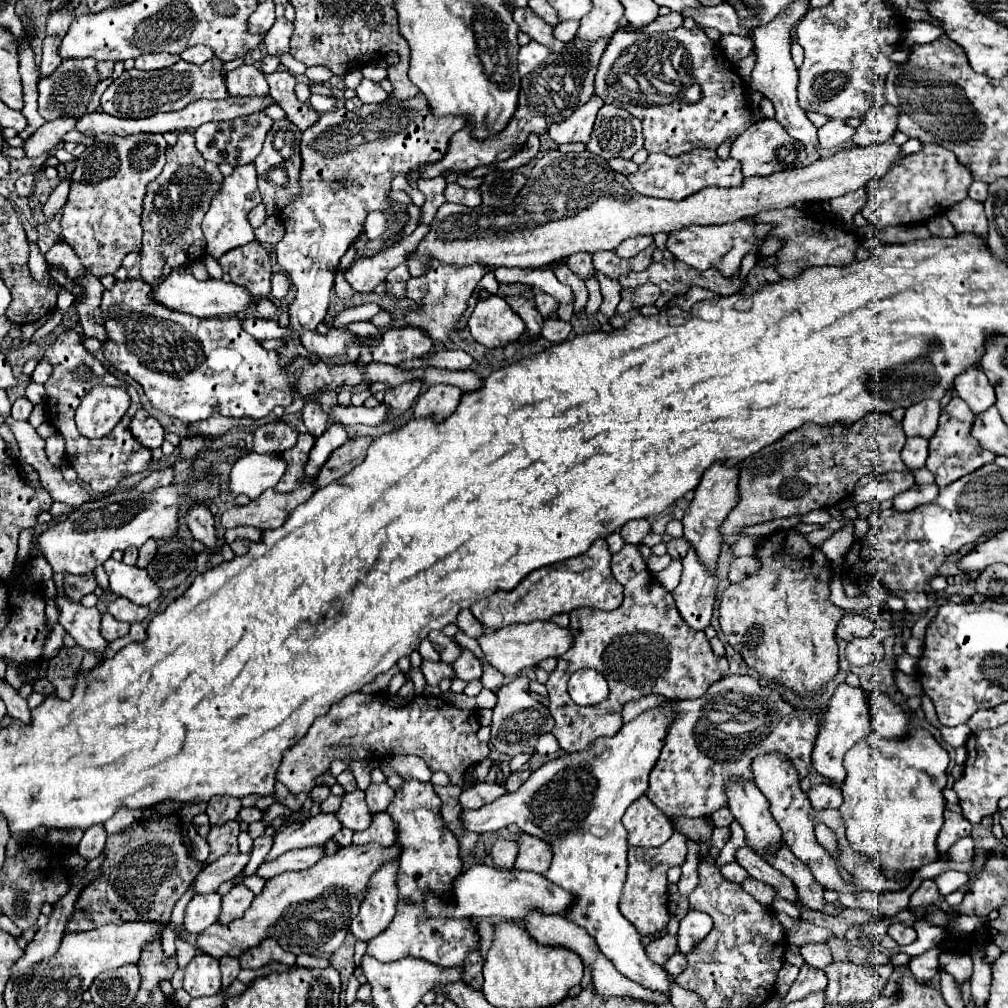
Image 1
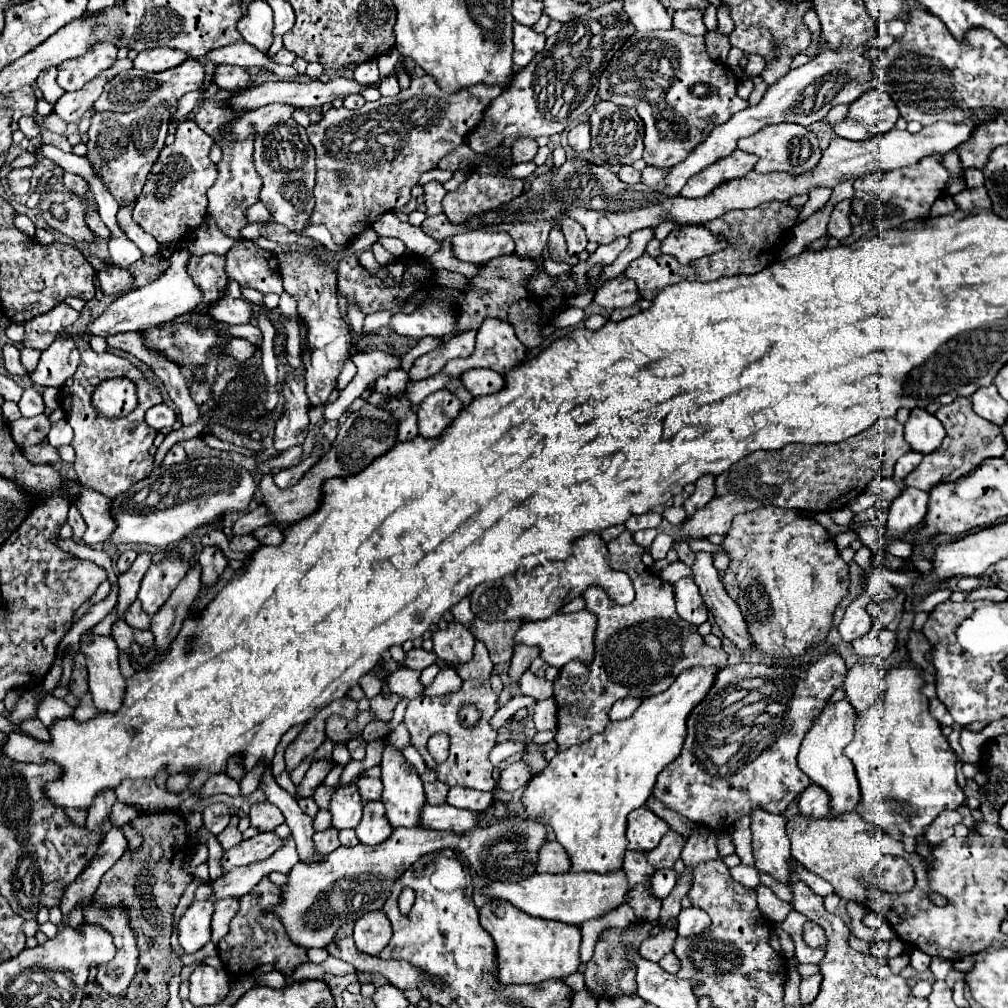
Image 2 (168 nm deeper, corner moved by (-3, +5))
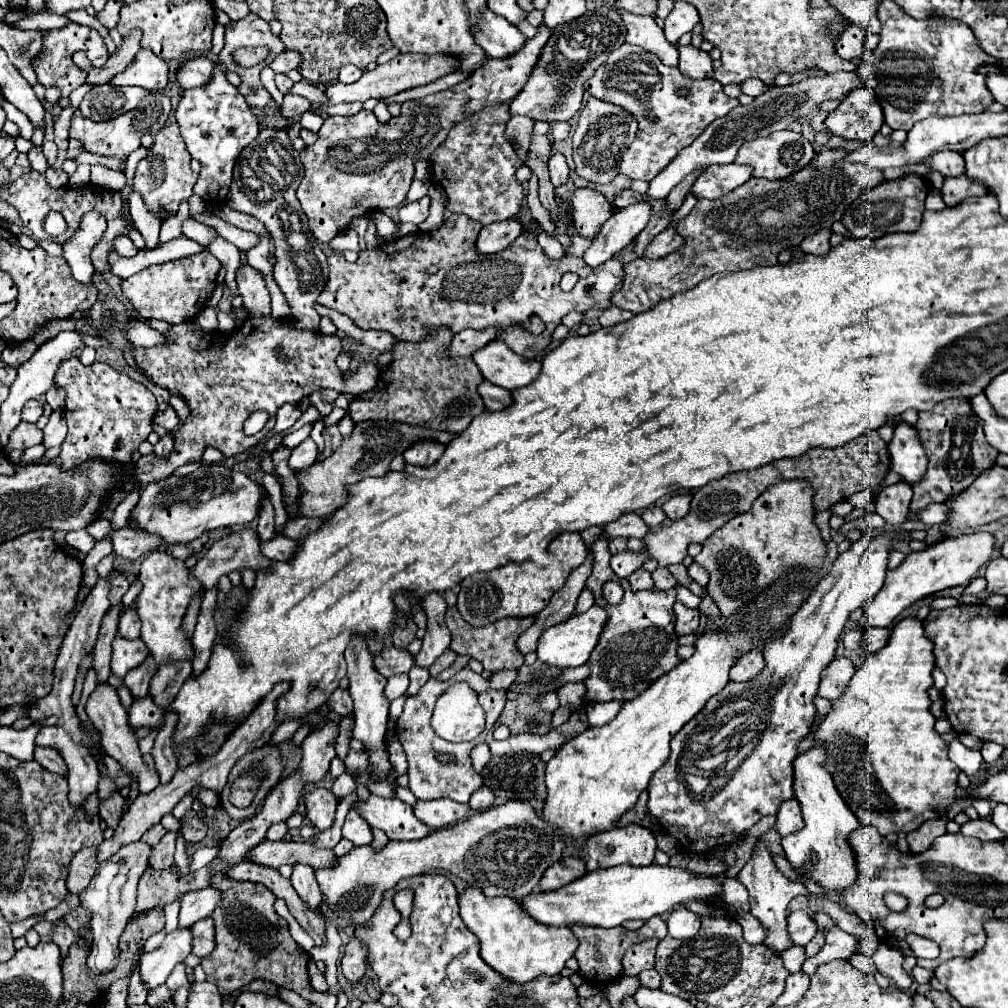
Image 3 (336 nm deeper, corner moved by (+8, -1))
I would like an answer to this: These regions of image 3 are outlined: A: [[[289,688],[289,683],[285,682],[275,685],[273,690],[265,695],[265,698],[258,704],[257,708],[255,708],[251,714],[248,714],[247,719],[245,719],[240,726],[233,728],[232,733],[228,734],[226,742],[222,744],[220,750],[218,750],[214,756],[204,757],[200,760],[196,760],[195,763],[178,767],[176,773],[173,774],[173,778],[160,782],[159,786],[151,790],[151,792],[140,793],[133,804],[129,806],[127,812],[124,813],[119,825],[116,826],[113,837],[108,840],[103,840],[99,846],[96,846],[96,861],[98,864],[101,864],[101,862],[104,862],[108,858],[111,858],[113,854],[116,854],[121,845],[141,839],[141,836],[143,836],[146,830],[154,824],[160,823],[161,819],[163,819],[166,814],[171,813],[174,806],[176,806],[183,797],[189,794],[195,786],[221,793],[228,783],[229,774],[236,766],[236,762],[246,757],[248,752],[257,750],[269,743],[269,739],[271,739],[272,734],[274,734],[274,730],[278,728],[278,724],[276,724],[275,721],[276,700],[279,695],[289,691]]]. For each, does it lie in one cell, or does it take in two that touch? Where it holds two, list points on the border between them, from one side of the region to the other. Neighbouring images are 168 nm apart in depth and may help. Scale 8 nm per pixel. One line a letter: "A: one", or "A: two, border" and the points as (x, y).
A: one

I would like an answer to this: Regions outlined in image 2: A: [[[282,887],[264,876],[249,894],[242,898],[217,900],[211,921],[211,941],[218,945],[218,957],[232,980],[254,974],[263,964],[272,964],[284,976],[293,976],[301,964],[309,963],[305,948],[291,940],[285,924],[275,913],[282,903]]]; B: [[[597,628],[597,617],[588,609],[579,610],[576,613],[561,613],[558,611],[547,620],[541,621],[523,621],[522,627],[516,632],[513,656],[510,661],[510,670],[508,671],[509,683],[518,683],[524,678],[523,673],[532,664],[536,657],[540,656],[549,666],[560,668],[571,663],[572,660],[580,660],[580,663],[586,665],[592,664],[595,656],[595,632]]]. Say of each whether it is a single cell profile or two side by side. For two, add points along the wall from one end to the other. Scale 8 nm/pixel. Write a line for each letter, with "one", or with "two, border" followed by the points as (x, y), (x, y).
A: two, border (239, 898), (236, 913), (229, 922), (228, 930), (217, 944)
B: two, border (515, 644), (522, 642), (536, 646), (539, 649), (539, 655)

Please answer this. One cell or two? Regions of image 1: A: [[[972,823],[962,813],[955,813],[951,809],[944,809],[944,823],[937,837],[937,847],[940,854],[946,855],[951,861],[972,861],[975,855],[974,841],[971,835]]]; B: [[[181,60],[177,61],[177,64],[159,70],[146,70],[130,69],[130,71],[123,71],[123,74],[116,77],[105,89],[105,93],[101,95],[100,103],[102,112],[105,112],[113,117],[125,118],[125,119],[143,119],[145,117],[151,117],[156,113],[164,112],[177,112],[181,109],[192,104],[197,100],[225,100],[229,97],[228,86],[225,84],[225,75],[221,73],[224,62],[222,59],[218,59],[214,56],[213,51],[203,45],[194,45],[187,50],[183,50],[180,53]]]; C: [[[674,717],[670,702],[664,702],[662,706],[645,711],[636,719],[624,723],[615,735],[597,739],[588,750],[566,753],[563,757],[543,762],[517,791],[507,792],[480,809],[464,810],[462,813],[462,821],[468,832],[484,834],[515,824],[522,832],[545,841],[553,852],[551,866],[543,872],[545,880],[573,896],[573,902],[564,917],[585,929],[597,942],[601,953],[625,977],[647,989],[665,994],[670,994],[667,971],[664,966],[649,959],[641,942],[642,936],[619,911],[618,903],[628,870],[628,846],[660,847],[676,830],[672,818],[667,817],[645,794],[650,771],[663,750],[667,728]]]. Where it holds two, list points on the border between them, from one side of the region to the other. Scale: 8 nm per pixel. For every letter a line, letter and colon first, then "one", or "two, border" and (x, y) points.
A: two, border (969, 836), (958, 839), (945, 854)
B: two, border (213, 57), (200, 64), (194, 64), (184, 59), (181, 60)
C: two, border (644, 794), (641, 794), (624, 811), (621, 818), (627, 833), (628, 845)

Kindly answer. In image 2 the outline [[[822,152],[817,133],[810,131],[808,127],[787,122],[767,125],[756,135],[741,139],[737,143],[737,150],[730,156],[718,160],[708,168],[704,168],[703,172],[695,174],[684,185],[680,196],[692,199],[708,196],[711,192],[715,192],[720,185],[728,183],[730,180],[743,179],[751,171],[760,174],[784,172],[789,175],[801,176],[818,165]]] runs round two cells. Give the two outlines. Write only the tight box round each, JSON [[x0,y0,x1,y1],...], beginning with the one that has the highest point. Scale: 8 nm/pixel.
[[737,122,823,176],[680,149,758,198]]

